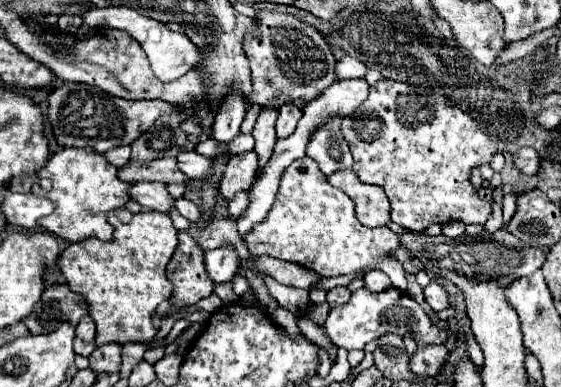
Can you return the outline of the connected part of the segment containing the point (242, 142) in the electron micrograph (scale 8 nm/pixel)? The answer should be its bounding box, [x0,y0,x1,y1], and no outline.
[226,133,254,155]

